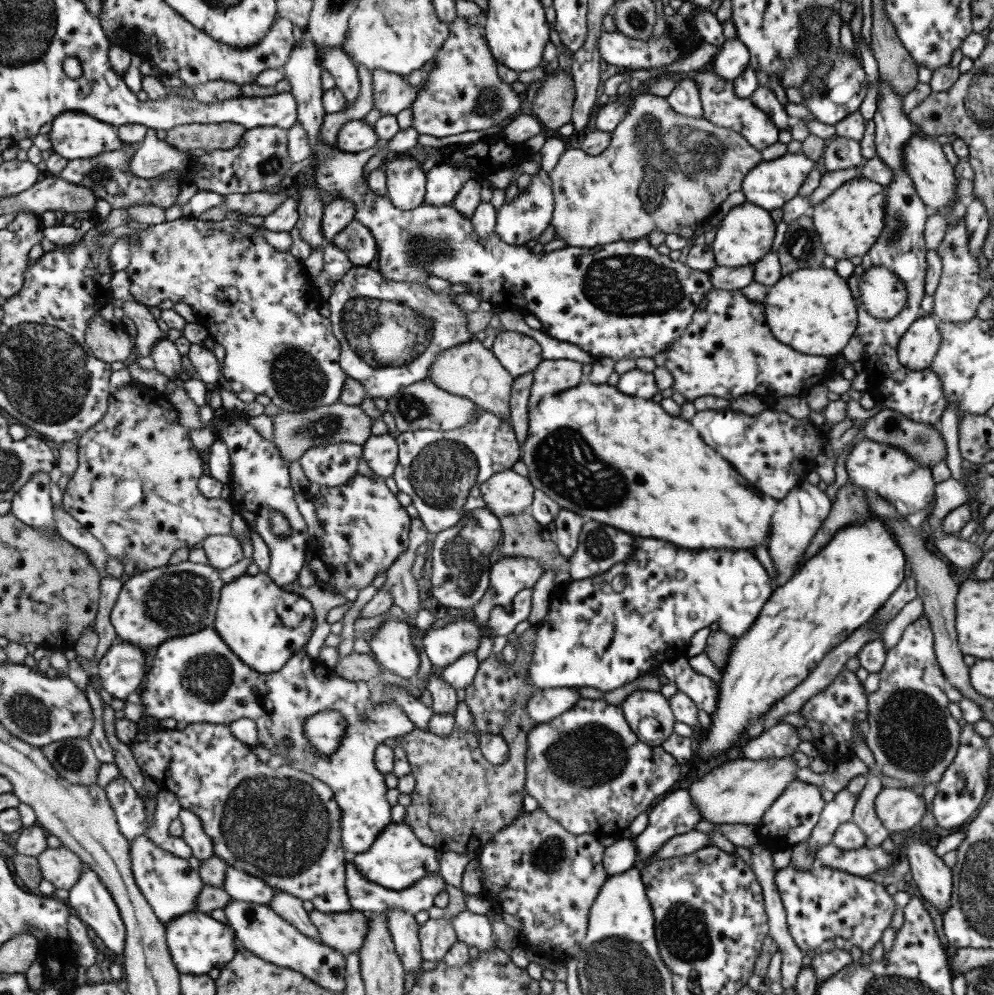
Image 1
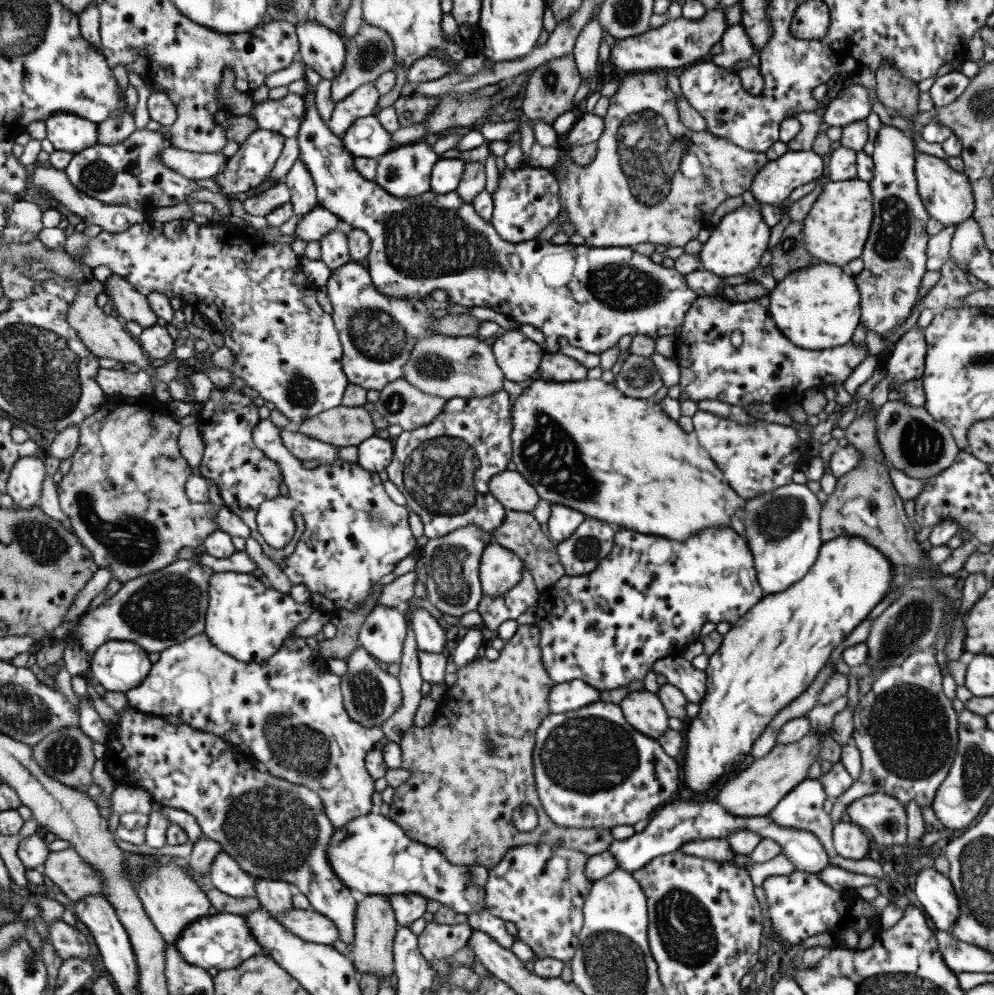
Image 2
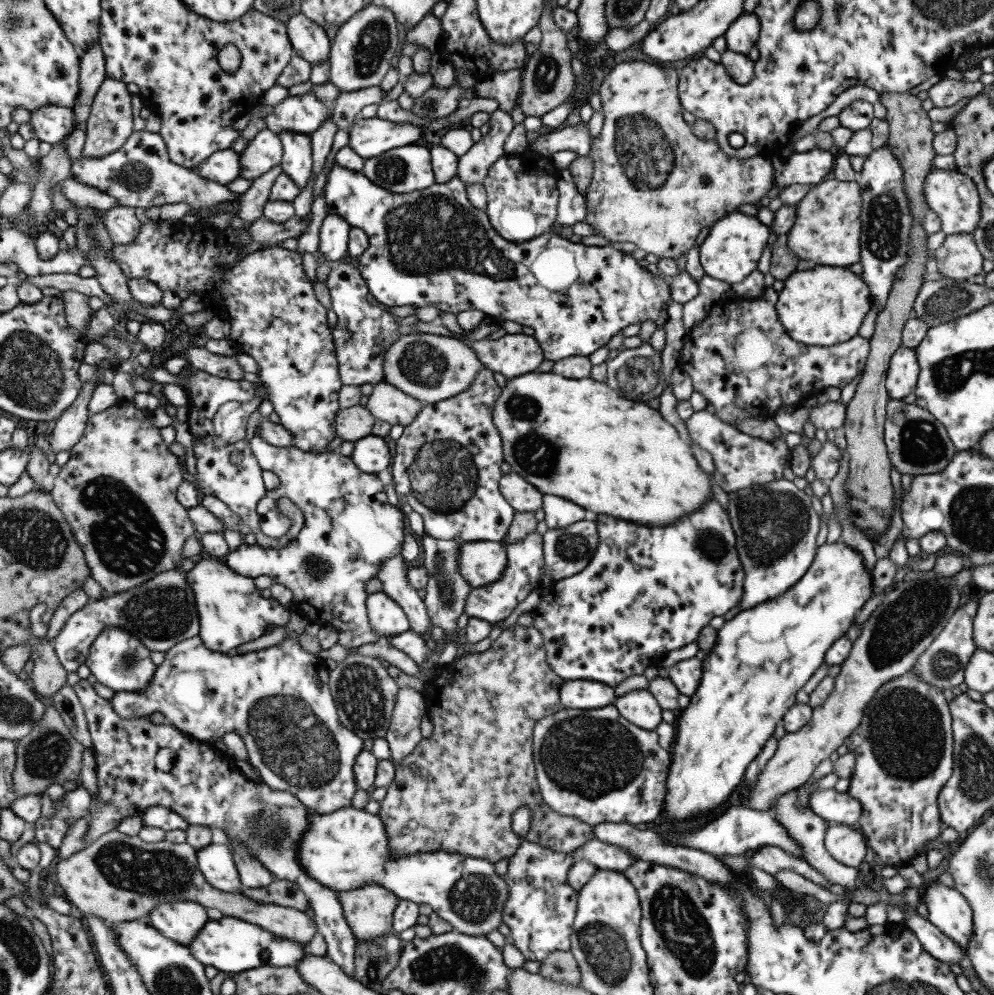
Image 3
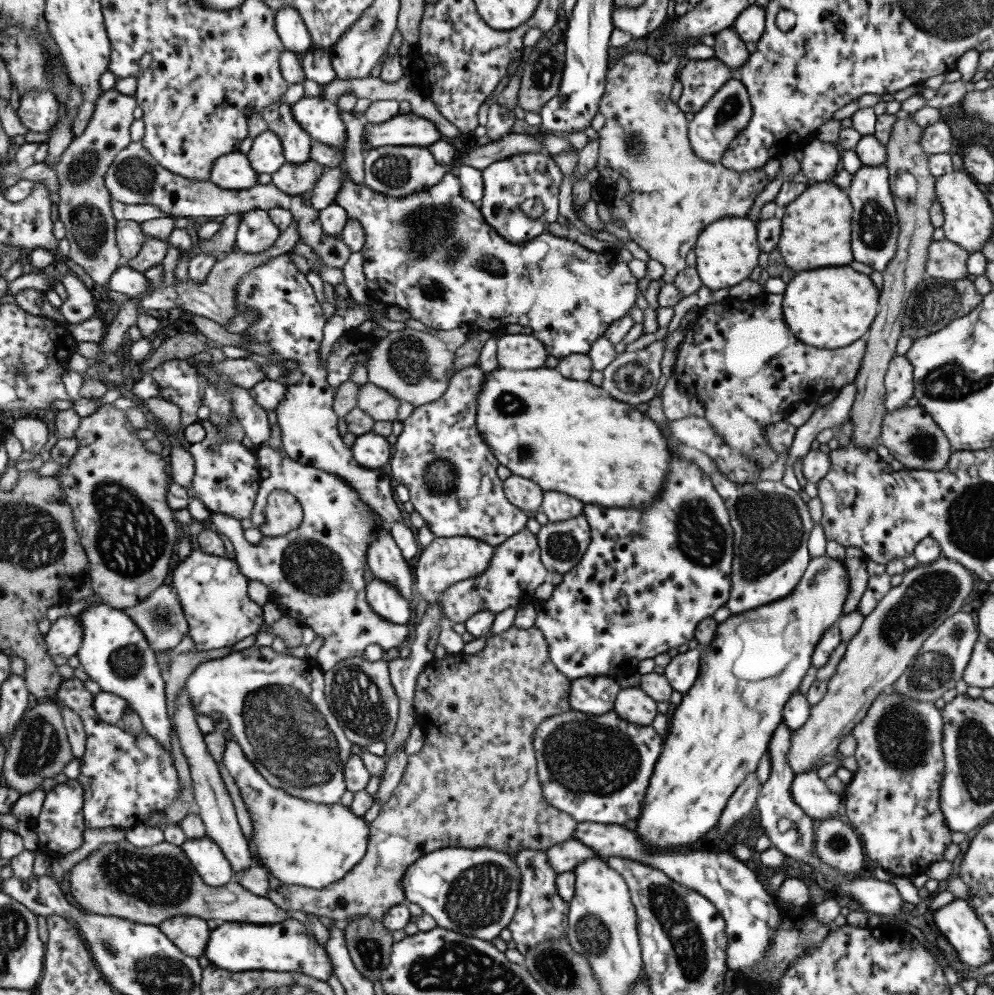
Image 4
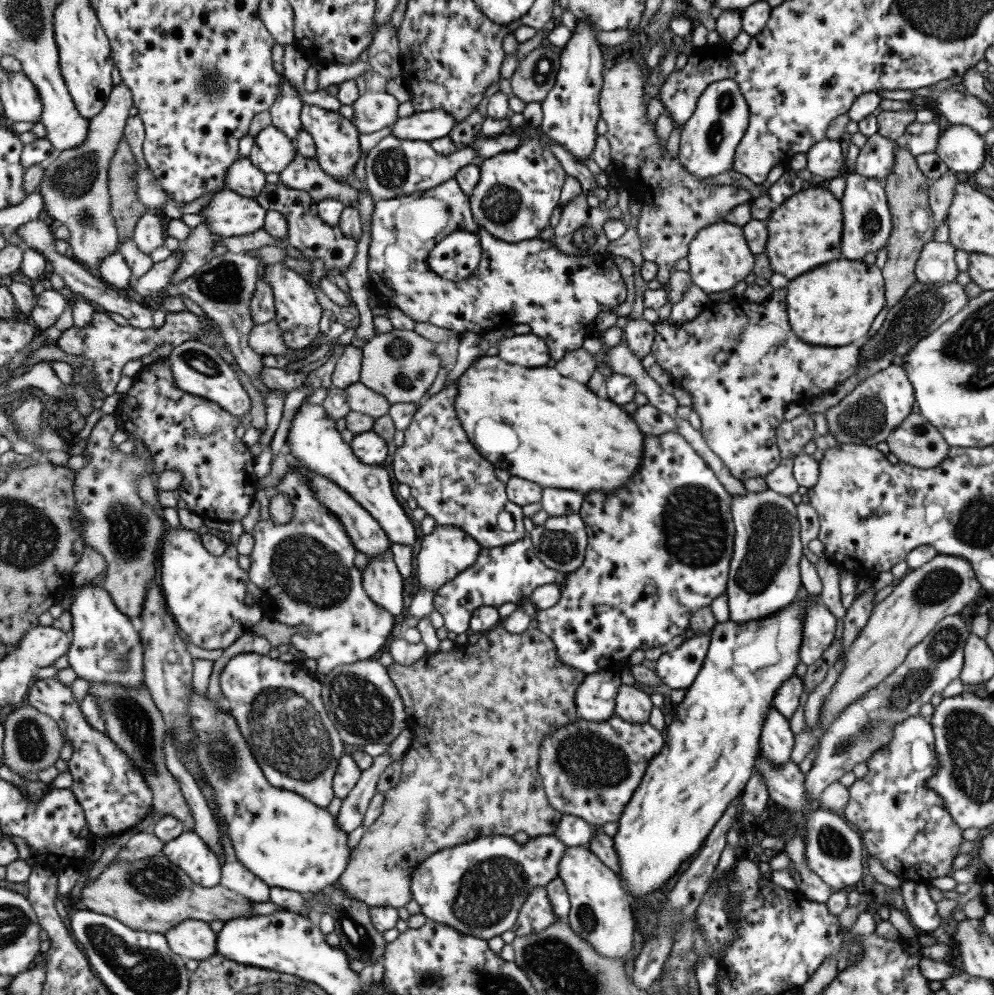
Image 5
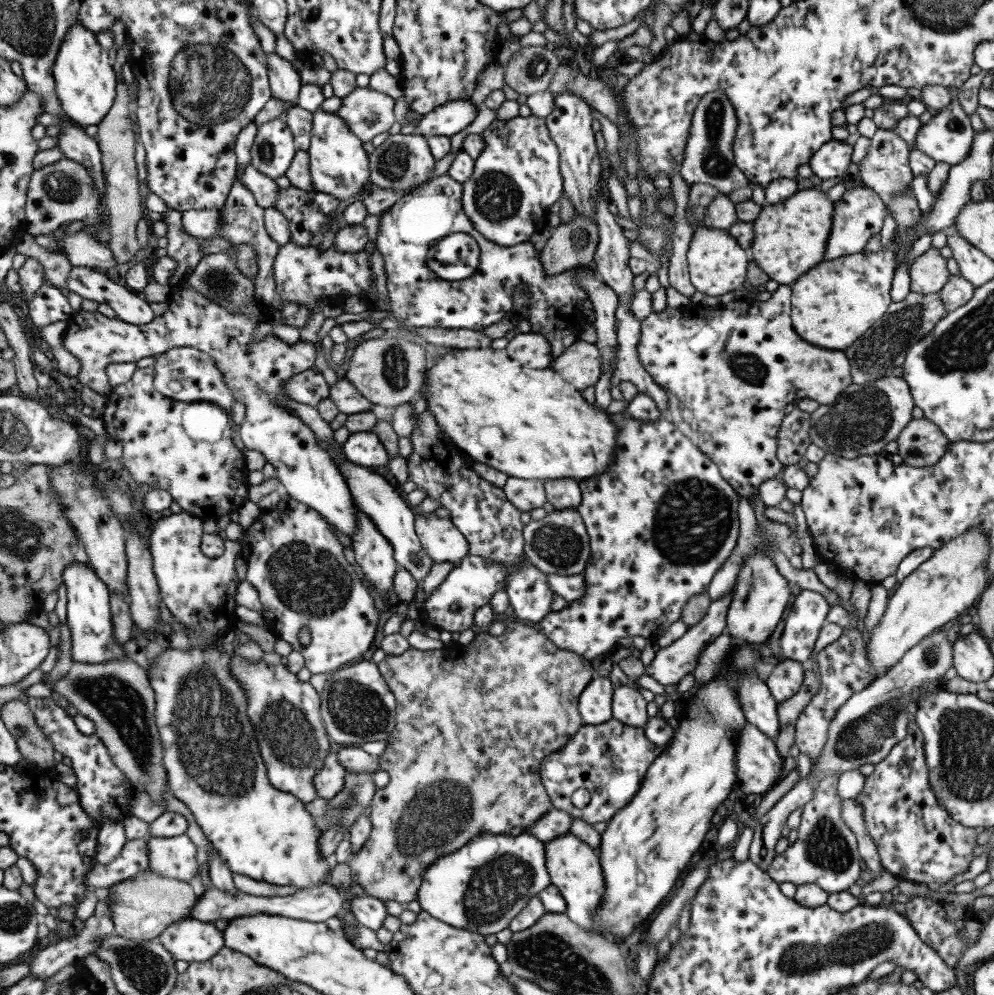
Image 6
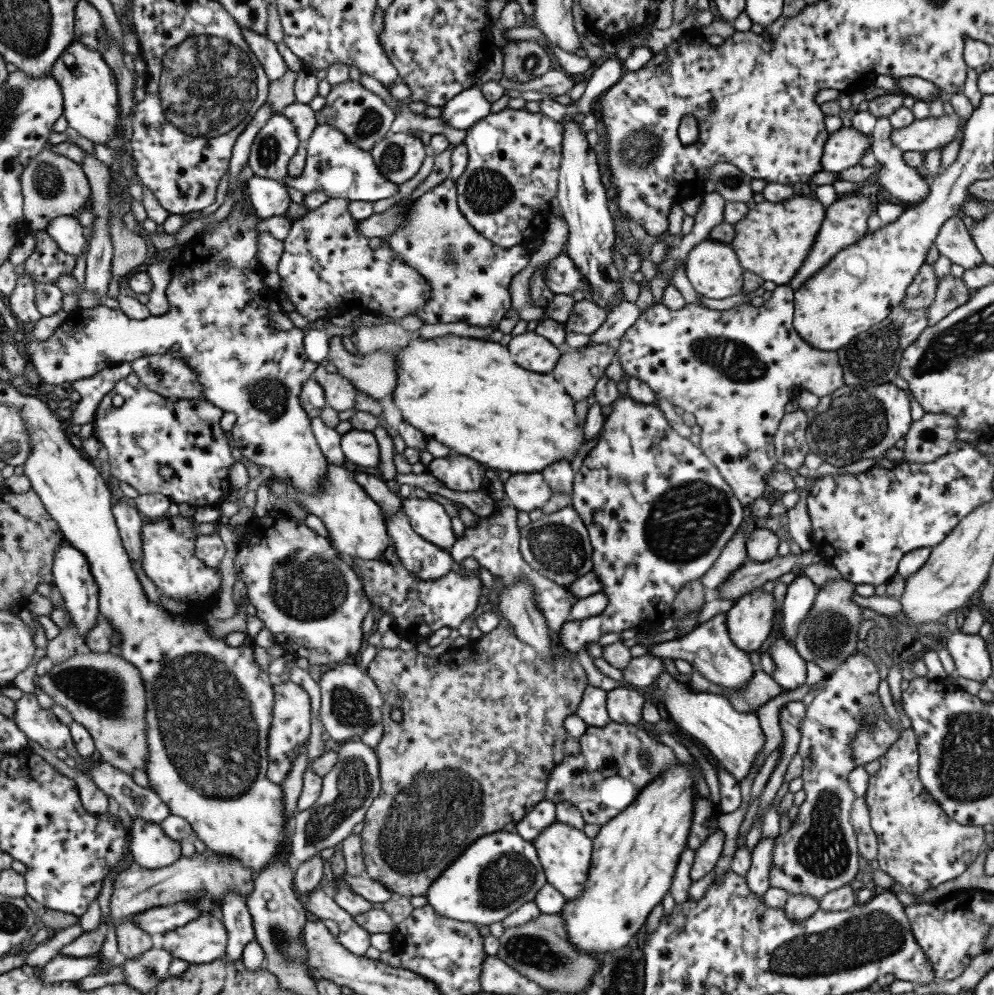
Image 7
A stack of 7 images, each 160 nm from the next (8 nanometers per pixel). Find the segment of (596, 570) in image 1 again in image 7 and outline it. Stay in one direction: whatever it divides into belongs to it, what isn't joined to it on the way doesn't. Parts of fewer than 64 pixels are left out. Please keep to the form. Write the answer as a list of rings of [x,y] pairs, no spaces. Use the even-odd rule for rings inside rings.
[[[570,505],[542,514],[537,520],[518,529],[519,555],[537,574],[565,587],[592,570],[592,547],[588,532]]]

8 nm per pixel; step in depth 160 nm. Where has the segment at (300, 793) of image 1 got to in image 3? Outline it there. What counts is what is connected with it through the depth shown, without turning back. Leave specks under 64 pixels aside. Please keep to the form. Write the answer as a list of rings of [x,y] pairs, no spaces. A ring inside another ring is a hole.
[[[81,679],[75,686],[75,693],[84,705],[88,718],[89,730],[92,734],[93,748],[96,754],[96,773],[98,778],[98,798],[102,802],[112,802],[122,812],[124,818],[131,818],[137,810],[145,810],[153,806],[161,806],[178,814],[188,824],[203,825],[207,828],[220,828],[227,839],[235,839],[248,850],[248,853],[258,860],[275,879],[288,880],[298,886],[298,890],[305,895],[309,908],[313,910],[313,919],[317,932],[325,940],[325,956],[349,977],[353,977],[355,947],[357,940],[343,919],[343,911],[337,899],[337,892],[331,891],[326,886],[321,886],[309,874],[306,874],[298,863],[296,848],[302,837],[302,832],[308,829],[308,814],[313,811],[303,806],[295,795],[290,792],[271,790],[265,783],[251,782],[242,777],[238,767],[234,765],[233,758],[222,757],[209,743],[199,741],[193,736],[188,736],[168,721],[154,724],[148,717],[123,718],[114,709],[114,703],[101,698],[93,684],[87,679]],[[159,750],[171,750],[171,768],[166,772],[155,767],[155,754]]]

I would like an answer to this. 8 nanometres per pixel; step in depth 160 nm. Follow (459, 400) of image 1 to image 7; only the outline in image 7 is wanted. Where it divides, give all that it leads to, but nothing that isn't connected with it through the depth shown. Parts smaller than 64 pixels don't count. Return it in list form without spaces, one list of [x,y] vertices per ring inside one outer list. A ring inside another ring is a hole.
[[[317,363],[317,368],[311,373],[312,379],[323,389],[326,405],[337,413],[354,409],[355,388],[346,378],[337,372]]]

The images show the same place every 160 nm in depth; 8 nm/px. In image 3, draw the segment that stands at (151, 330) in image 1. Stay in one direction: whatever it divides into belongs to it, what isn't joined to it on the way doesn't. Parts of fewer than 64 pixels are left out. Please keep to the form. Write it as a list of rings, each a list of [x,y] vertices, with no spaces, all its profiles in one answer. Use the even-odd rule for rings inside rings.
[[[87,207],[81,214],[78,214],[78,223],[74,226],[76,232],[76,244],[74,248],[80,248],[84,257],[90,260],[90,264],[95,267],[97,280],[102,284],[105,292],[108,292],[115,302],[126,304],[129,309],[135,310],[149,321],[163,323],[164,320],[174,320],[173,311],[164,308],[162,305],[142,306],[142,303],[136,302],[135,297],[130,294],[129,278],[124,273],[121,265],[113,258],[112,250],[116,242],[112,239],[107,224],[99,218],[99,212],[96,208]]]

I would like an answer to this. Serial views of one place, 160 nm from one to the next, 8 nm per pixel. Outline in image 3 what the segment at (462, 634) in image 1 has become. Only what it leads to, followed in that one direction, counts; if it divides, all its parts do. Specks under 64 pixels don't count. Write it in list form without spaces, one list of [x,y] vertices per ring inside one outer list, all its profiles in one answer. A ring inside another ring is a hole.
[[[400,554],[391,556],[378,568],[376,578],[381,582],[381,592],[394,600],[406,614],[408,625],[413,632],[425,636],[431,628],[424,602],[407,580],[409,567],[405,566]]]

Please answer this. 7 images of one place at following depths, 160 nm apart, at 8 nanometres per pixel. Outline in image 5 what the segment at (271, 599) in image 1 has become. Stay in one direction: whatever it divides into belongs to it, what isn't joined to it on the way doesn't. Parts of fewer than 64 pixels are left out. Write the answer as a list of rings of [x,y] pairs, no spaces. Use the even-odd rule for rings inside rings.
[[[181,526],[171,529],[166,534],[166,541],[168,544],[163,546],[162,567],[157,583],[162,590],[167,611],[179,631],[186,636],[186,639],[197,646],[197,648],[219,650],[219,648],[227,648],[239,636],[250,632],[250,628],[256,622],[259,622],[262,614],[257,604],[252,606],[243,605],[248,574],[238,566],[236,548],[231,543],[227,543],[224,554],[219,557],[213,557],[199,544],[200,534],[197,531],[183,529]]]

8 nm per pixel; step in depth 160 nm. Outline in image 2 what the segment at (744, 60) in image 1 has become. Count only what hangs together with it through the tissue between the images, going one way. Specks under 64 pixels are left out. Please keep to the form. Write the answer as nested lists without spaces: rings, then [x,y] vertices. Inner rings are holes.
[[[741,23],[728,26],[721,35],[719,44],[722,46],[721,52],[706,59],[711,60],[712,64],[715,64],[715,66],[719,66],[719,68],[723,68],[725,70],[734,71],[734,66],[737,62],[739,62],[739,60],[745,60],[754,53],[753,43],[747,36],[747,33]]]

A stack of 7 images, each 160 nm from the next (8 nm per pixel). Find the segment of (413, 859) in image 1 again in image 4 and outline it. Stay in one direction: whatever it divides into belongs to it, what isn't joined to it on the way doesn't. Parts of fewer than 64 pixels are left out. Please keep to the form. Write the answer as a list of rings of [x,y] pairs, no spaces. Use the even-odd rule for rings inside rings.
[[[233,738],[225,740],[221,758],[251,821],[252,832],[246,842],[249,854],[255,864],[260,862],[280,884],[323,889],[342,879],[364,856],[368,823],[351,814],[348,807],[340,803],[320,805],[273,788],[246,759]],[[479,847],[478,849],[465,849],[465,848],[442,848],[428,852],[423,856],[420,856],[415,862],[412,862],[408,867],[404,875],[402,876],[402,892],[405,895],[405,901],[416,904],[421,911],[425,914],[429,914],[429,917],[433,918],[435,925],[438,928],[454,931],[461,935],[469,935],[472,938],[479,938],[483,941],[492,941],[496,937],[499,937],[499,933],[504,928],[507,929],[513,913],[515,913],[517,907],[518,893],[520,887],[520,870],[514,861],[514,858],[507,855],[506,852],[496,851],[489,847]]]

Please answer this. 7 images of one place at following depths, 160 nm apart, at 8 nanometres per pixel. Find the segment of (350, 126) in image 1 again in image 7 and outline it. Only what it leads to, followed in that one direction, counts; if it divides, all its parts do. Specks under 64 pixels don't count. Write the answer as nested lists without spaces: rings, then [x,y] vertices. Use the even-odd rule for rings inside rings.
[[[473,86],[448,100],[442,106],[439,117],[443,117],[449,126],[467,131],[472,124],[490,113],[489,105],[490,102],[477,86]]]

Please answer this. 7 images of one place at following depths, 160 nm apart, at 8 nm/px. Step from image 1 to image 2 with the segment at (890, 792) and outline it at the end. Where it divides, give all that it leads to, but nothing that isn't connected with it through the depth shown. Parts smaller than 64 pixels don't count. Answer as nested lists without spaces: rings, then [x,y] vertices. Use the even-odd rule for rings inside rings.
[[[879,793],[867,795],[855,799],[844,811],[846,820],[851,824],[860,826],[877,847],[889,847],[894,844],[902,846],[903,849],[907,848],[905,842],[905,808],[894,796]]]

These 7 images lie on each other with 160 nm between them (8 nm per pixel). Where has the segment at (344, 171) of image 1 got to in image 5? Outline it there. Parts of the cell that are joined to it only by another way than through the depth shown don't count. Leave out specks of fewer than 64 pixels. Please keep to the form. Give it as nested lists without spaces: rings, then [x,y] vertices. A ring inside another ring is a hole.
[[[454,177],[449,180],[434,186],[433,189],[417,191],[410,195],[403,195],[401,198],[392,198],[387,200],[375,200],[373,213],[371,213],[370,222],[370,243],[368,248],[367,257],[367,274],[369,278],[369,285],[373,290],[387,296],[390,302],[399,310],[411,318],[414,323],[416,322],[428,322],[433,326],[439,328],[446,328],[447,330],[454,330],[457,333],[474,332],[478,333],[484,328],[492,326],[495,322],[506,322],[508,324],[528,324],[530,326],[530,332],[537,335],[544,340],[549,352],[548,355],[553,360],[558,361],[566,352],[578,349],[582,346],[582,342],[590,334],[595,334],[592,331],[595,316],[601,311],[615,312],[619,303],[625,300],[625,285],[623,279],[619,275],[617,266],[613,263],[613,258],[609,252],[603,252],[598,254],[591,254],[589,256],[571,256],[570,254],[563,254],[560,250],[557,250],[555,246],[550,243],[550,240],[545,241],[538,237],[527,239],[521,242],[503,242],[498,238],[493,238],[486,230],[483,230],[478,223],[472,218],[468,196],[462,193],[462,190],[458,187],[457,181]],[[465,231],[475,234],[480,242],[480,261],[477,268],[465,279],[461,281],[445,280],[440,276],[437,276],[434,272],[429,270],[426,263],[427,254],[434,244],[437,244],[444,236],[447,236],[450,232]]]

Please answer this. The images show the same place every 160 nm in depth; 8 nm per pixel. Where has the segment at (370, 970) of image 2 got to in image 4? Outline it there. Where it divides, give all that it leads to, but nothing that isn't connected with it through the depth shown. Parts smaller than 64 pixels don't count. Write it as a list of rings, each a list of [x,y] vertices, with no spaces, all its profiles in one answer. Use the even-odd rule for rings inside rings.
[[[511,625],[507,630],[498,634],[489,634],[483,648],[472,655],[466,653],[456,653],[455,655],[446,654],[442,658],[432,658],[421,672],[415,678],[415,693],[412,698],[412,708],[414,708],[414,724],[421,728],[421,732],[425,734],[423,745],[420,750],[407,757],[401,778],[393,789],[391,796],[380,806],[379,814],[368,823],[368,839],[364,856],[361,860],[349,869],[342,879],[324,886],[323,889],[307,889],[303,886],[295,886],[281,884],[281,888],[277,891],[267,891],[267,900],[279,909],[301,911],[305,914],[323,916],[331,919],[333,922],[340,924],[349,922],[353,918],[366,918],[372,922],[381,923],[383,914],[387,910],[401,905],[405,901],[405,895],[402,892],[402,876],[407,867],[415,862],[420,856],[439,850],[442,848],[465,848],[478,849],[479,847],[489,847],[496,851],[511,852],[521,846],[521,848],[531,850],[545,850],[554,844],[565,842],[572,838],[575,822],[568,814],[562,813],[560,810],[553,808],[542,795],[541,785],[536,775],[536,758],[532,747],[533,733],[536,726],[550,716],[561,714],[570,710],[568,703],[570,681],[564,677],[550,661],[547,652],[547,643],[541,631],[534,626],[530,626],[525,630],[515,628]]]

